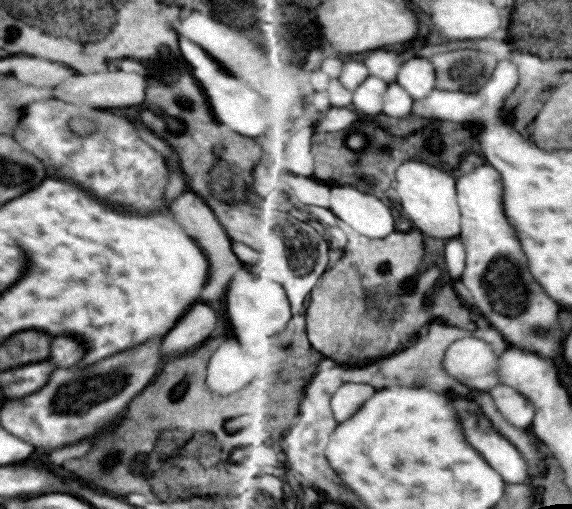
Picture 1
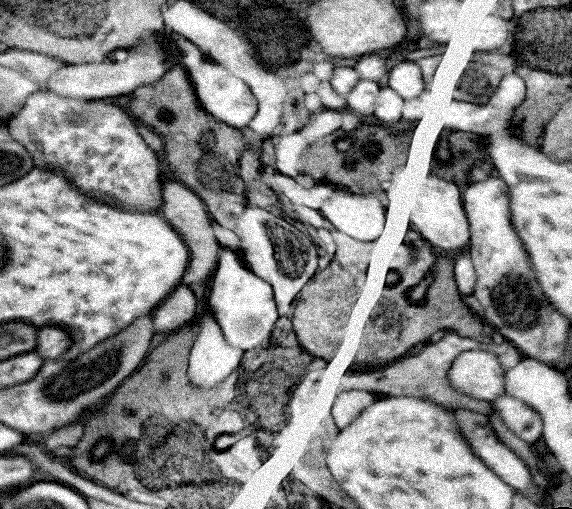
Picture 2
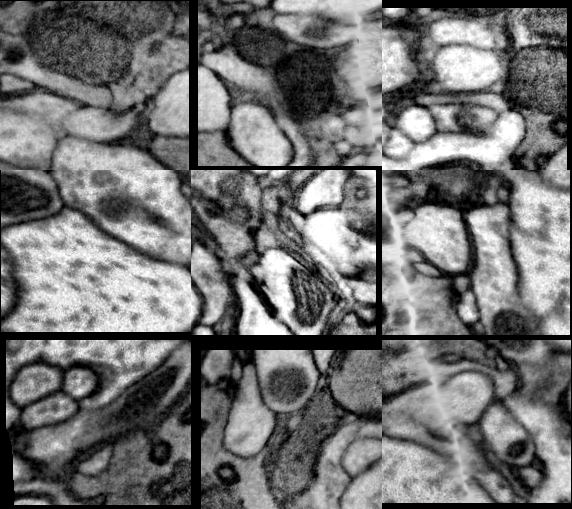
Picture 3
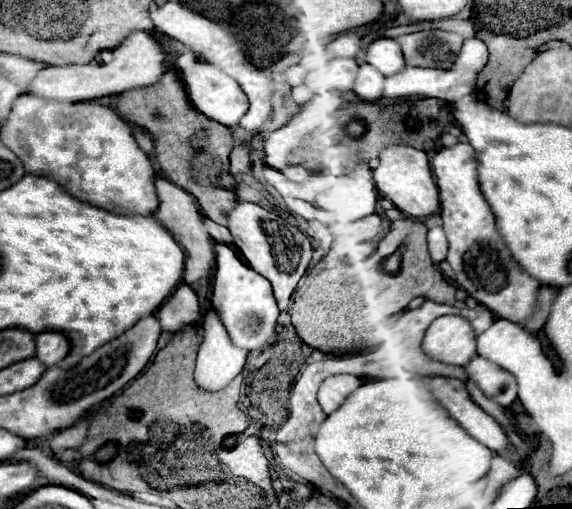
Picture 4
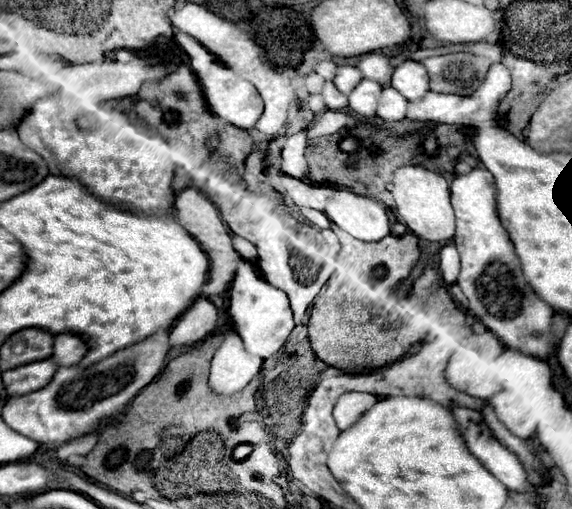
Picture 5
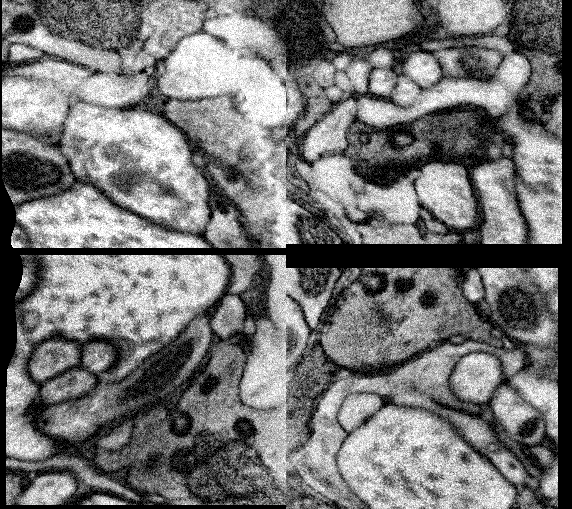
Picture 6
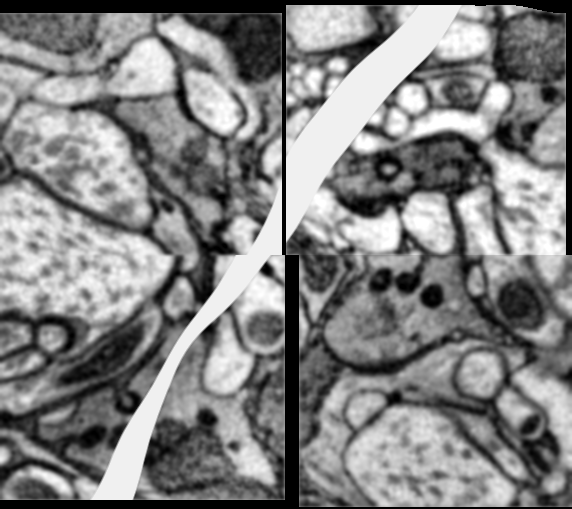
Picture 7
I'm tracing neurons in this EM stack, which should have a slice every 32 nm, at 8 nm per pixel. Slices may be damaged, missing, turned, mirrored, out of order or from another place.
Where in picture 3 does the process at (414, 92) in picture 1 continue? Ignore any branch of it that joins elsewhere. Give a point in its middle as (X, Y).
(415, 120)

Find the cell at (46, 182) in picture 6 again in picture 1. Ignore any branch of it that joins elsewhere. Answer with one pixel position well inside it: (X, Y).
(5, 172)

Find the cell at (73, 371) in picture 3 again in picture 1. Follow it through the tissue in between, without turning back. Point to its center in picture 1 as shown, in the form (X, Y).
(67, 352)

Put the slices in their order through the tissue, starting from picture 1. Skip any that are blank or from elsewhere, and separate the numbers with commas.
1, 5, 2, 4, 7, 6, 3

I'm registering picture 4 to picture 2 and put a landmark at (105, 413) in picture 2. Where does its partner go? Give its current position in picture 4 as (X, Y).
(110, 416)

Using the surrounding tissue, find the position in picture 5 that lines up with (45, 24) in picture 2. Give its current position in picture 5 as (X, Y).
(43, 22)

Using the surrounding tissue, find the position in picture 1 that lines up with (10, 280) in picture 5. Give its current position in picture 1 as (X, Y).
(6, 283)

